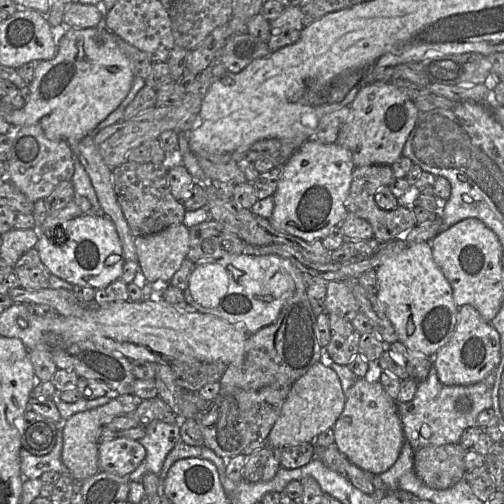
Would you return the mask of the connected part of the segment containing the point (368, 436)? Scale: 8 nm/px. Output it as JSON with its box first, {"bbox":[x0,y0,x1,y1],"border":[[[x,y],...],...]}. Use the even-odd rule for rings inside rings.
{"bbox":[333,378,405,475],"border":[[[358,378],[349,389],[345,400],[345,406],[339,418],[333,426],[334,444],[351,463],[367,473],[379,475],[389,470],[399,458],[405,437],[400,416],[397,410],[397,402],[391,399],[382,385],[378,382],[369,383],[364,378]]]}

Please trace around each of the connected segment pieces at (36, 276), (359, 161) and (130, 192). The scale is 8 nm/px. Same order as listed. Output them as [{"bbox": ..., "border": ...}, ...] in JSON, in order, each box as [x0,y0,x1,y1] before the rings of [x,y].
[{"bbox":[13,248,51,290],"border":[[[36,248],[25,252],[13,267],[13,272],[20,281],[20,287],[25,290],[41,290],[49,288],[51,273],[40,260]]]},{"bbox":[336,82,420,167],"border":[[[372,82],[356,95],[348,120],[341,126],[336,143],[352,153],[355,167],[389,165],[402,157],[405,142],[420,111],[415,103],[390,82]]]},{"bbox":[112,162,186,237],"border":[[[125,162],[112,169],[114,192],[133,237],[149,236],[183,222],[186,210],[171,194],[168,163]]]}]

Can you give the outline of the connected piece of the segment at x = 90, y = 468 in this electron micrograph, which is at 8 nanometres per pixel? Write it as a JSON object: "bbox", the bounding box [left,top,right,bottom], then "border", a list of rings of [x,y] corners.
{"bbox":[61,394,142,482],"border":[[[133,394],[119,395],[113,397],[108,403],[102,406],[75,413],[66,421],[62,422],[63,446],[61,460],[68,469],[69,474],[75,480],[83,482],[86,478],[100,471],[97,444],[100,429],[120,414],[133,413],[141,401],[142,399]]]}

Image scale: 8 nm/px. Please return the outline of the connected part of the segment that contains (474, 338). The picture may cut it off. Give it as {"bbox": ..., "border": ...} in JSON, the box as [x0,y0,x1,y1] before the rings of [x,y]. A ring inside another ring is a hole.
{"bbox":[433,305,500,385],"border":[[[471,305],[458,308],[457,324],[446,345],[433,357],[433,365],[440,382],[444,385],[471,385],[482,382],[493,373],[500,363],[500,335]]]}

